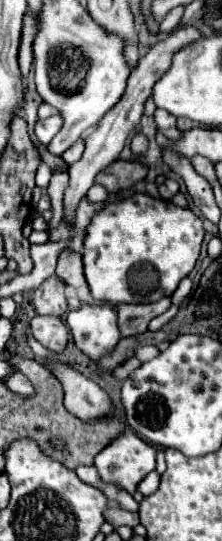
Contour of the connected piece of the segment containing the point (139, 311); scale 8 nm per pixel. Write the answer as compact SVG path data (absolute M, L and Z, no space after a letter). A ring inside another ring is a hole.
M162 297L156 303L140 303L140 305L128 305L120 303L118 305L118 329L122 337L128 335L138 335L144 333L148 327L148 321L154 319L156 315L164 313L172 303L172 297Z

